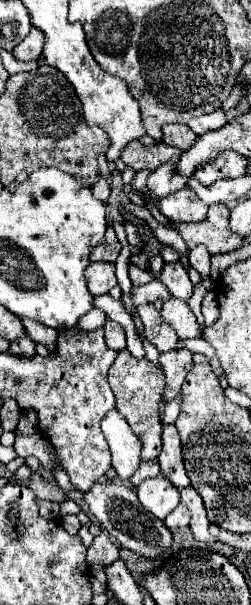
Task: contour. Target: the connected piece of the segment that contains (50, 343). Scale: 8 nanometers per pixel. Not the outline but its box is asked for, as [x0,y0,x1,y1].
[22,318,56,350]

